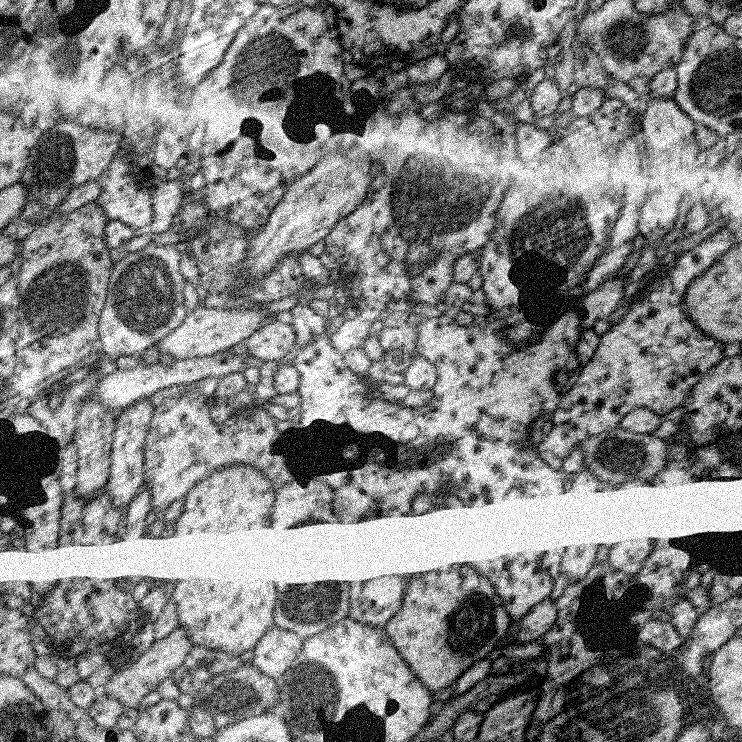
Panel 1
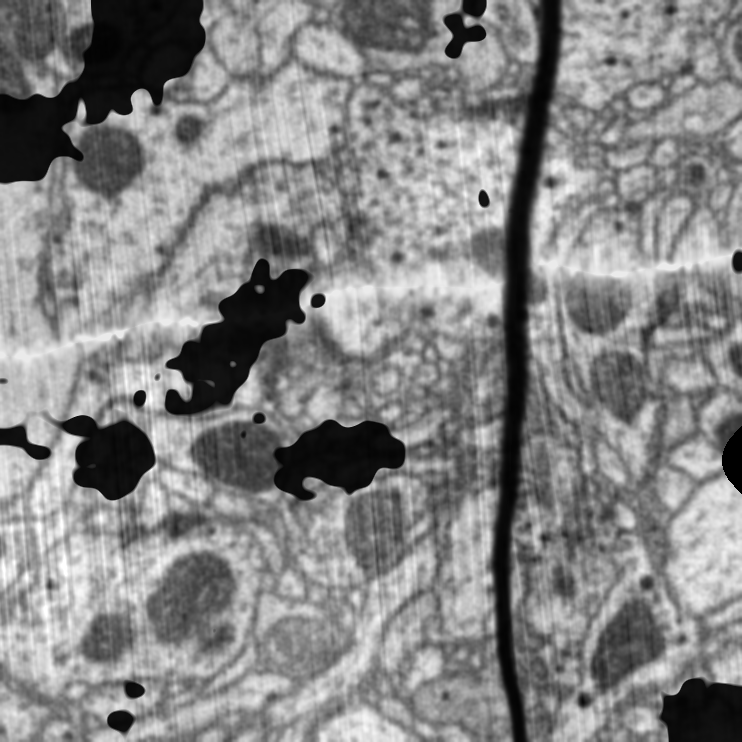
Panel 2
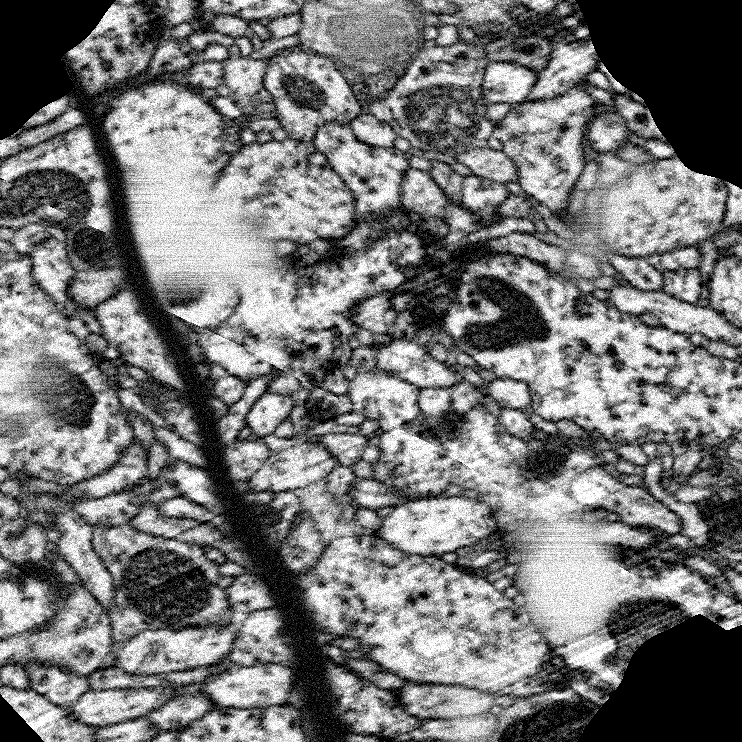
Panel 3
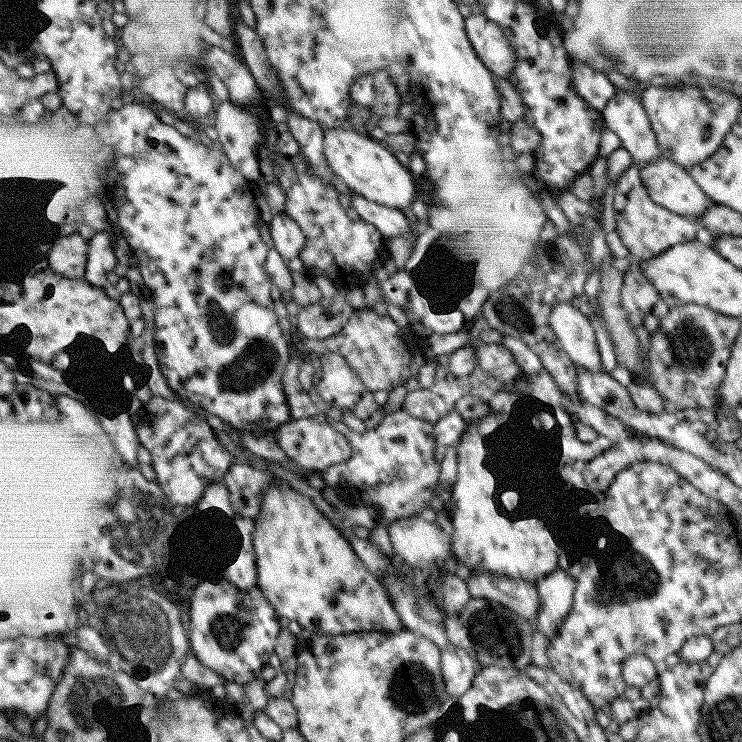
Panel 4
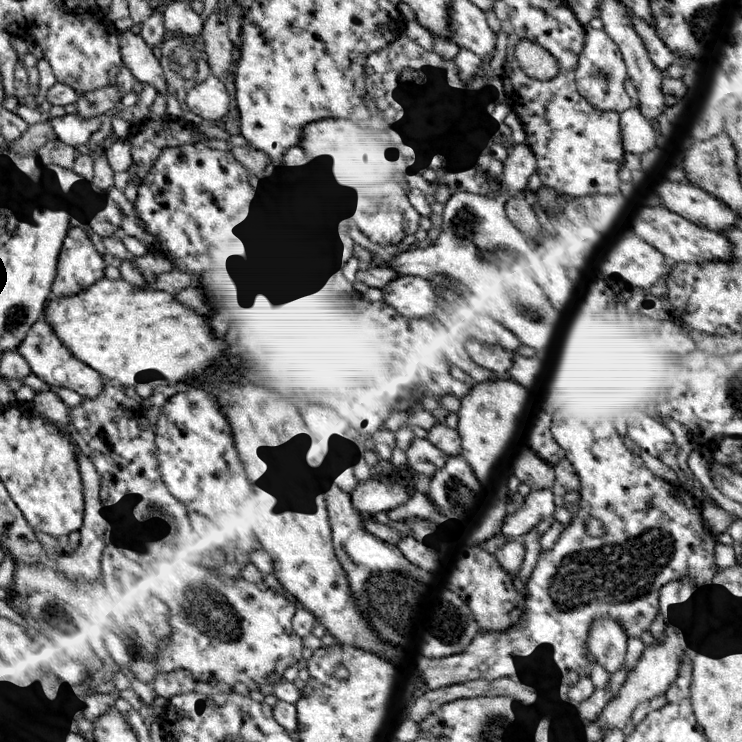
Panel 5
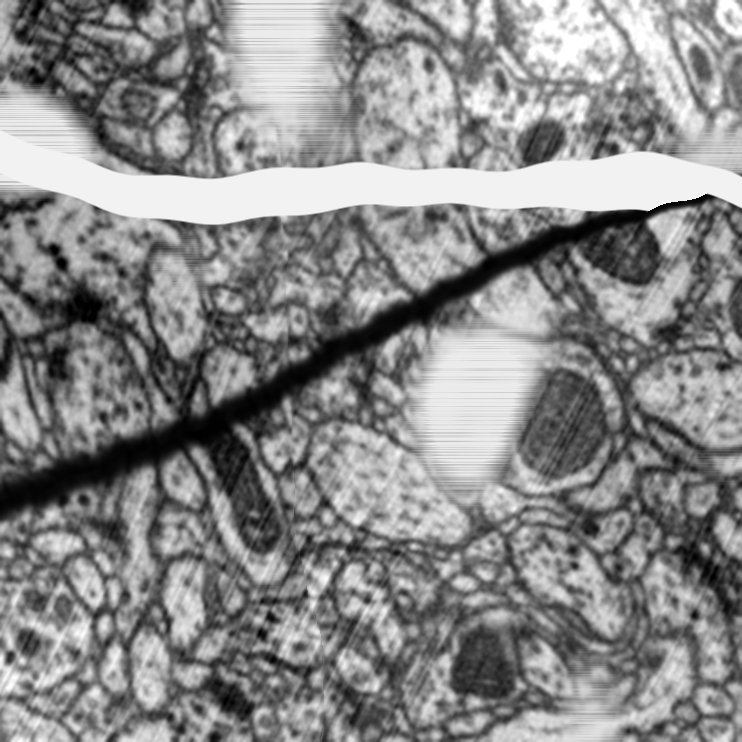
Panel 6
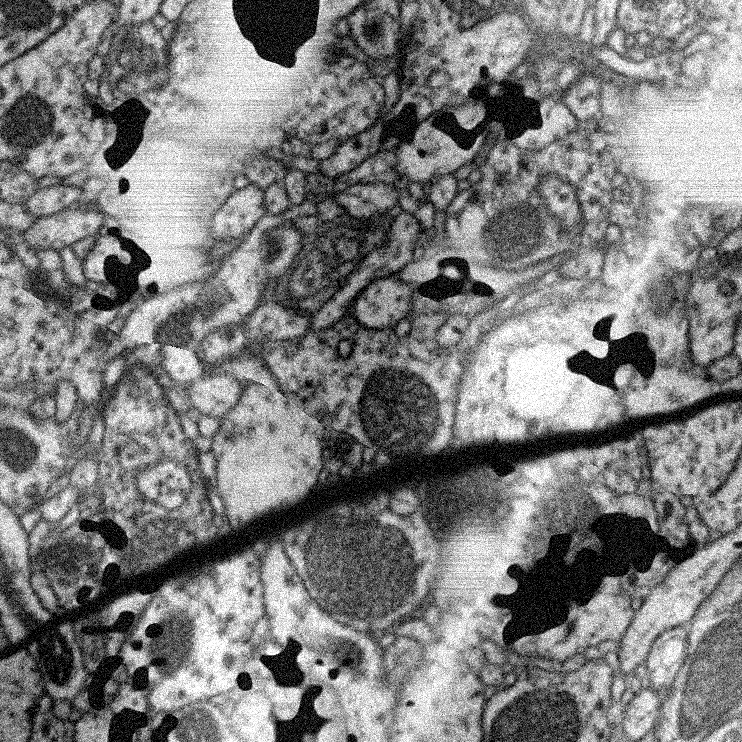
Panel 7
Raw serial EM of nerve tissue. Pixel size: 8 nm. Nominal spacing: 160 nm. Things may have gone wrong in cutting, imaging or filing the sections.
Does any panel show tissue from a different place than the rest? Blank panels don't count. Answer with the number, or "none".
2

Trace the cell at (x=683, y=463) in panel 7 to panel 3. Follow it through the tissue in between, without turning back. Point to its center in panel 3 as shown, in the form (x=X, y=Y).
(x=507, y=82)

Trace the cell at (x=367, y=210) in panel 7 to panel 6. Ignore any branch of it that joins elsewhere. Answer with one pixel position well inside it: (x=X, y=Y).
(x=141, y=575)

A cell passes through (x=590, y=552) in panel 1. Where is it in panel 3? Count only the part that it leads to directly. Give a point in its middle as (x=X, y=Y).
(x=493, y=164)

